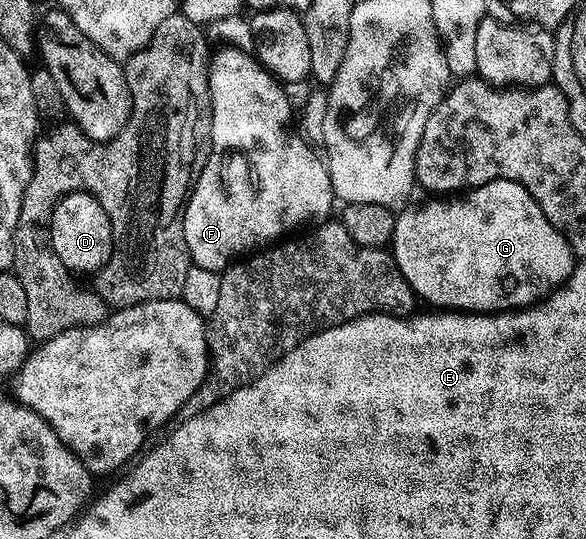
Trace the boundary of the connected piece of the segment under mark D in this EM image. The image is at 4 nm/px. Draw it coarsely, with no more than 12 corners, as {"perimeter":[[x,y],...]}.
{"perimeter":[[67,194],[51,214],[57,260],[95,276],[111,258],[113,228],[99,201]]}

